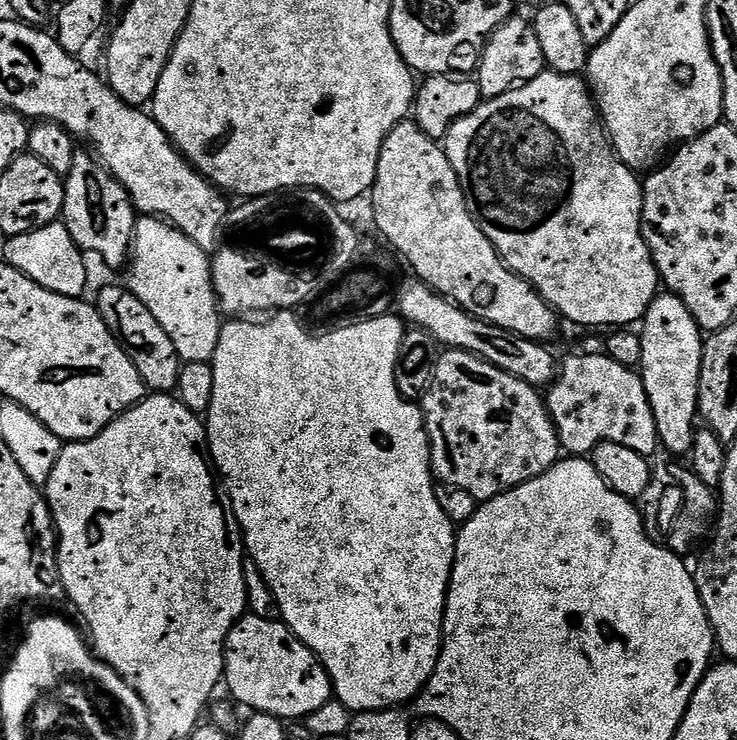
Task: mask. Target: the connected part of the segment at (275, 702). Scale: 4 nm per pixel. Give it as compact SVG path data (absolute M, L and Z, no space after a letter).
M251 614L240 617L240 621L230 630L228 641L224 647L224 678L232 696L240 704L252 708L253 713L265 712L285 722L303 721L306 716L319 710L333 699L332 679L322 662L301 640L280 620L267 620Z

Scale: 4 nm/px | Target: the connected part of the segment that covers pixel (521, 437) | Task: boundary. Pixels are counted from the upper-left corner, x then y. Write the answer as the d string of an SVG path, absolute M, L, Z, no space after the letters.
M441 351L440 361L434 374L434 382L422 397L422 411L424 413L424 424L428 427L428 441L432 447L432 470L435 479L439 483L458 486L462 490L474 494L474 498L478 502L492 500L495 496L501 496L502 493L507 492L509 488L516 488L519 484L524 484L527 480L534 479L535 476L541 476L546 469L552 467L557 460L561 459L560 439L556 433L552 416L548 412L545 397L537 389L519 380L517 376L511 376L503 372L502 369L495 368L493 364L488 364L485 360L481 360L479 356L475 356L473 352Z

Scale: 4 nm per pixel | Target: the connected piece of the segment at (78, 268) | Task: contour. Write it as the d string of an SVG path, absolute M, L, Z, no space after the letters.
M62 222L47 224L33 232L7 237L8 245L4 248L3 259L12 268L24 272L38 286L54 290L54 294L83 297L86 290L85 263L83 252L70 236L69 230Z

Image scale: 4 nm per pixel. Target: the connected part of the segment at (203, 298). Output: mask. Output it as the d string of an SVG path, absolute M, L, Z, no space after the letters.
M141 215L132 238L126 286L158 318L158 326L170 334L174 350L184 364L211 362L218 350L222 309L216 299L209 253L190 242L173 224L154 216Z

